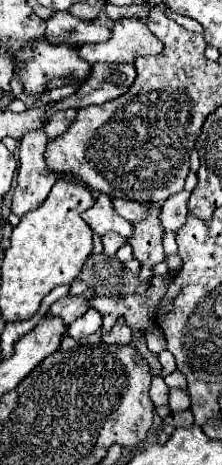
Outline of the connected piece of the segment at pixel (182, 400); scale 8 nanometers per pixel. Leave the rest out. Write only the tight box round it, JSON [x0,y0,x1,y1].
[170,390,190,412]

